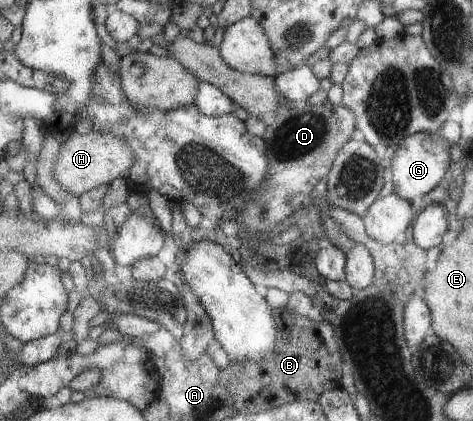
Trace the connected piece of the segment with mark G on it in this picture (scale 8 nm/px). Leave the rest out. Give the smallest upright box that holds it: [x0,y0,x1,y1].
[391,132,451,202]

